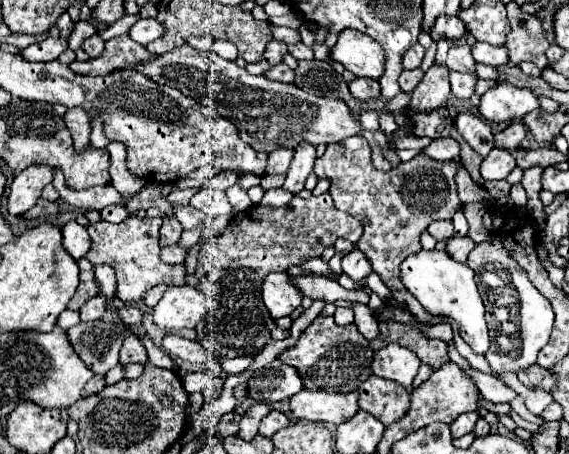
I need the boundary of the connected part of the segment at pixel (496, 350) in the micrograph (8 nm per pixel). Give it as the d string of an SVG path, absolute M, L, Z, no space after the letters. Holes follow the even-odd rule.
M495 239L475 245L467 265L475 271L479 295L487 309L487 325L491 347L487 351L487 361L495 375L519 373L537 363L539 351L547 345L553 329L553 307L529 281L527 273L513 261L513 257ZM499 307L507 307L507 319L501 319Z

